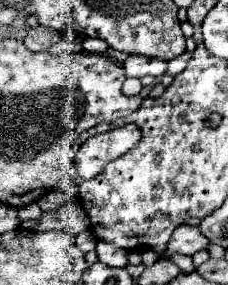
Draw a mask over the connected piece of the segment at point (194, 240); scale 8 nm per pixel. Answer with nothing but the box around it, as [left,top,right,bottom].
[166,225,210,257]

